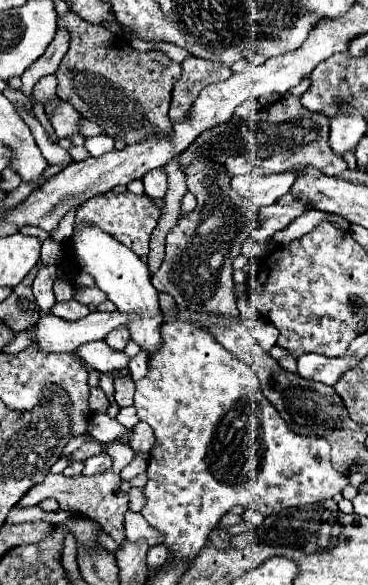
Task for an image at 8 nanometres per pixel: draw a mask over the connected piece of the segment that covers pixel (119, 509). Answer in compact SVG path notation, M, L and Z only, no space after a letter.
M109 444L105 452L113 458L113 468L93 476L79 475L74 477L65 477L63 474L48 474L41 484L31 488L27 496L19 502L21 508L35 506L45 498L55 498L59 502L59 507L64 511L83 512L87 518L95 520L115 542L125 540L125 528L123 528L123 516L129 510L129 496L127 492L121 490L121 476L119 472L133 460L133 450L131 446L125 444Z

